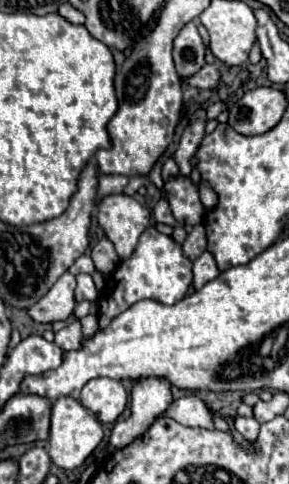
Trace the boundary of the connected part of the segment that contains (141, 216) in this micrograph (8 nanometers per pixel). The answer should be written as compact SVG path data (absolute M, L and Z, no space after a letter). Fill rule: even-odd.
M108 194L98 204L98 224L112 240L118 256L126 258L130 252L134 252L134 244L138 242L140 234L150 226L150 212L128 194Z

